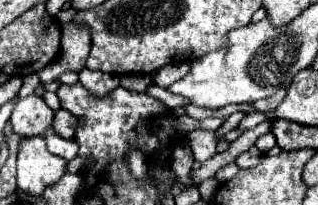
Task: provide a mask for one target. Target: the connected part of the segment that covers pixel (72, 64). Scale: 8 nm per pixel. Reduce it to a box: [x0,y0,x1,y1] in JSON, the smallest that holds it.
[37,21,91,83]

